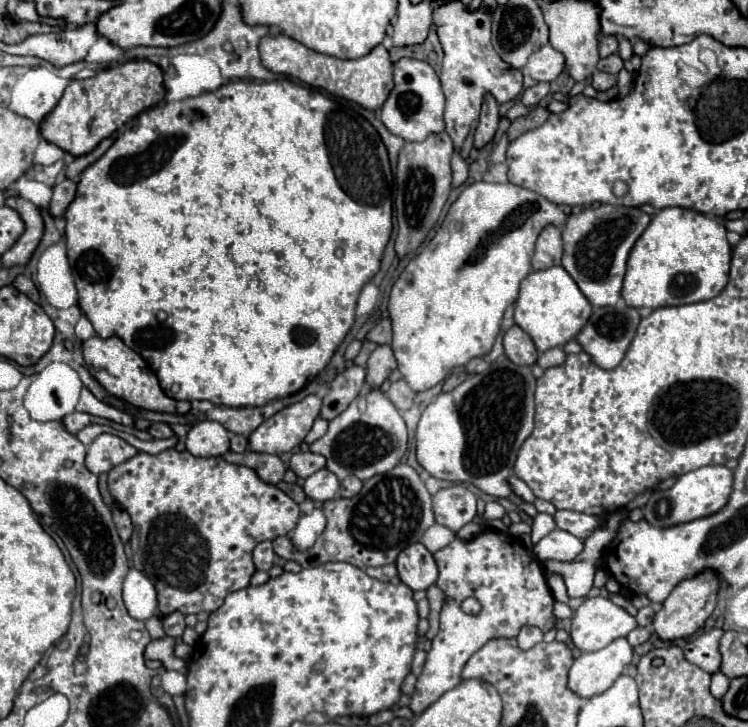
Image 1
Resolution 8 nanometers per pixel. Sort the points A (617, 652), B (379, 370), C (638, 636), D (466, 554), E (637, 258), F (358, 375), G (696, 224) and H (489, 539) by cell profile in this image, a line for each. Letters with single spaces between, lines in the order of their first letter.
A
B
C
D H
E G
F

